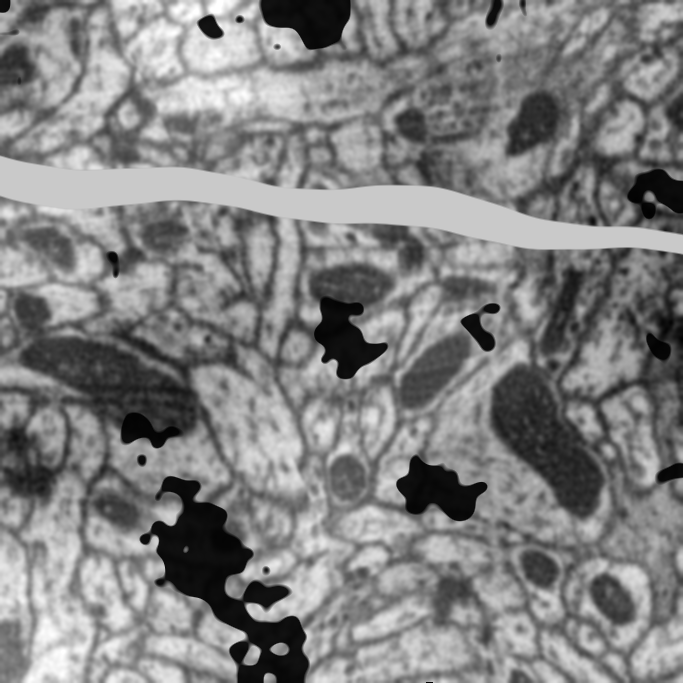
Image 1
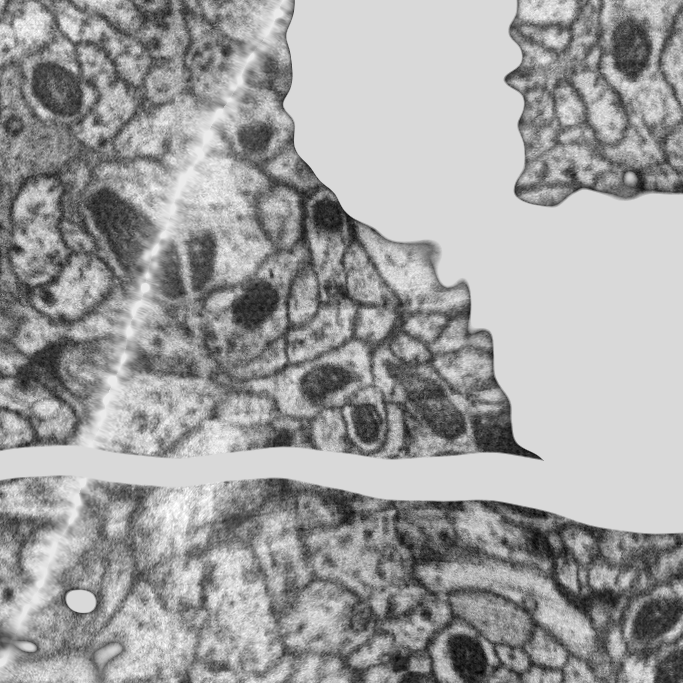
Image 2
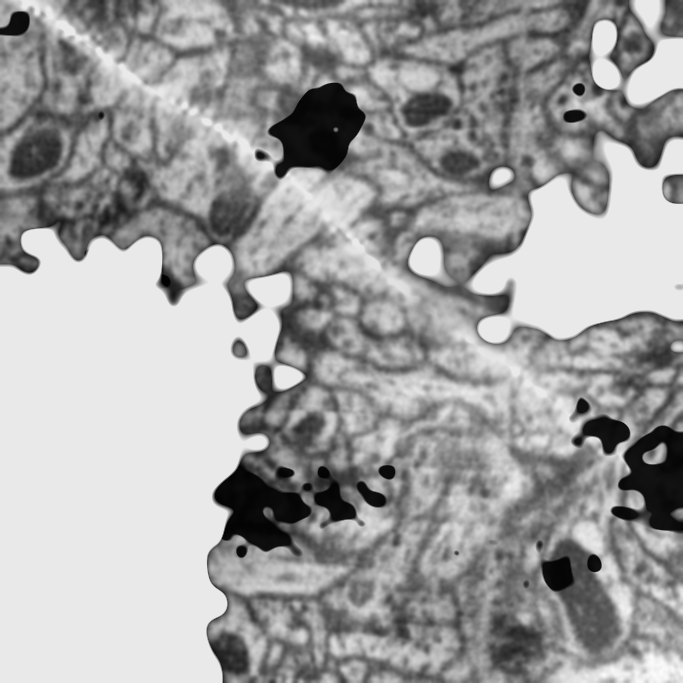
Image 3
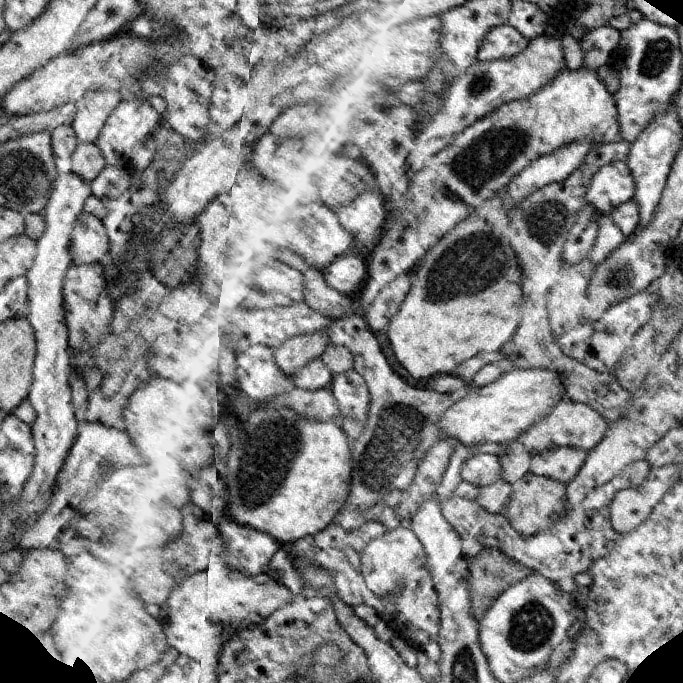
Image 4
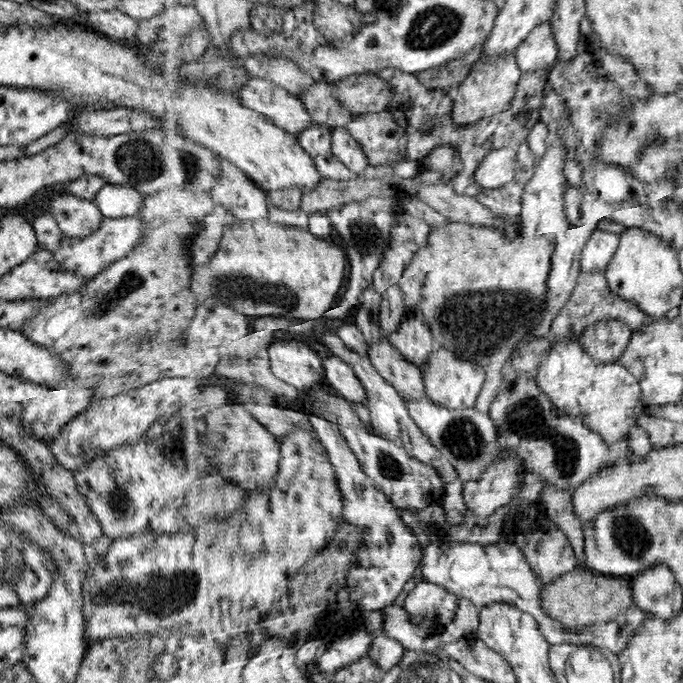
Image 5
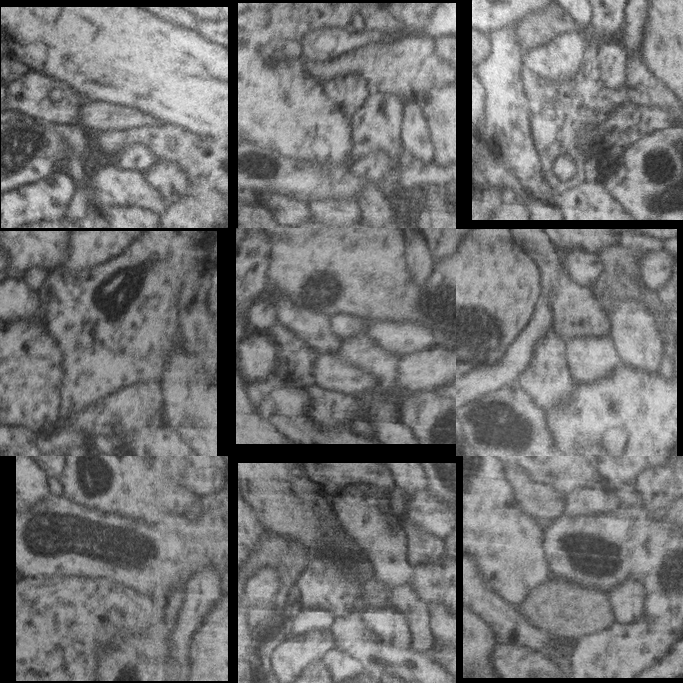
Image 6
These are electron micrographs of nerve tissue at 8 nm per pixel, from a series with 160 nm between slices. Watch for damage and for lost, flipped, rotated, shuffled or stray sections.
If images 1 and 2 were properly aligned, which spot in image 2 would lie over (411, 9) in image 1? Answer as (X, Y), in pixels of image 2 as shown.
(259, 659)

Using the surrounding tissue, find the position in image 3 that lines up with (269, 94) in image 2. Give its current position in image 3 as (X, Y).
(432, 133)

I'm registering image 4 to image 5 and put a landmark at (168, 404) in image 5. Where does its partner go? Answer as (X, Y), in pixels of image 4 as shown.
(407, 115)

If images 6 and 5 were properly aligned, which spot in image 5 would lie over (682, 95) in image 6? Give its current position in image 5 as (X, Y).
(622, 42)

